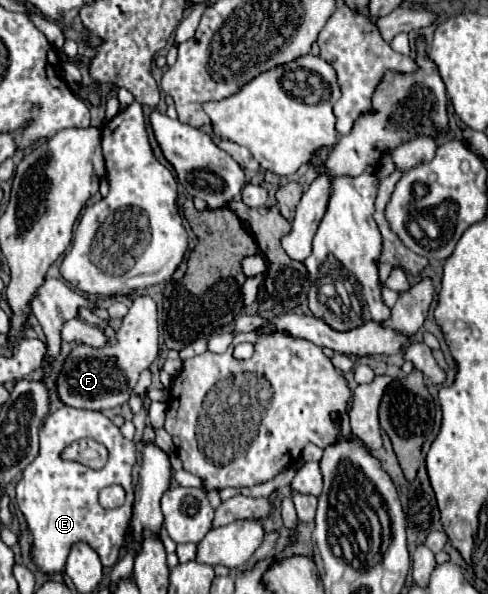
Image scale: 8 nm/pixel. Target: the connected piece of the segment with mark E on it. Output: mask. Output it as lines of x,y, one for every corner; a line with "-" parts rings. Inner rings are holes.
60,407
56,413
50,413
44,419
40,427
40,455
24,469
22,479
16,485
16,501
32,533
30,557
40,573
60,573
66,565
70,547
76,543
88,543
98,553
104,567
112,567
118,561
132,515
134,463
136,443
132,439
126,439
104,413
-
82,437
90,437
110,451
108,461
100,471
60,459
62,449
-
114,483
124,487
126,503
118,509
102,509
102,505
98,503
98,493

